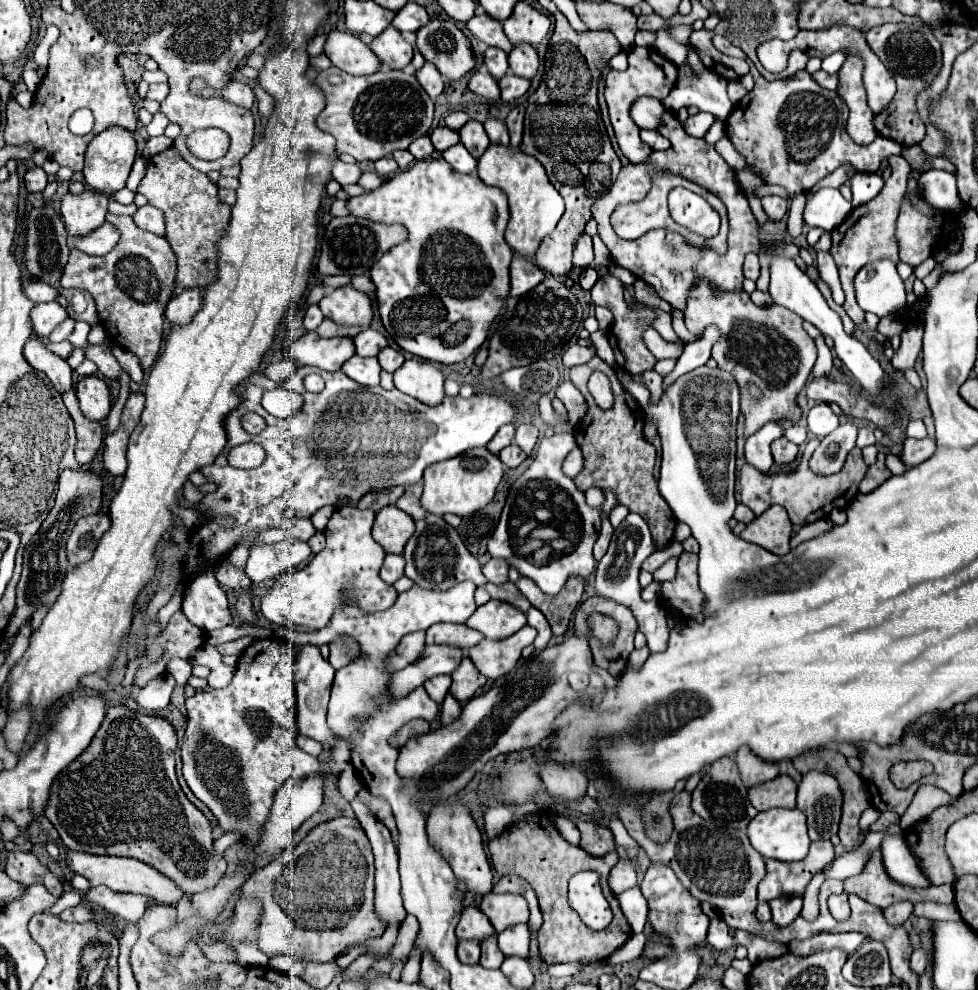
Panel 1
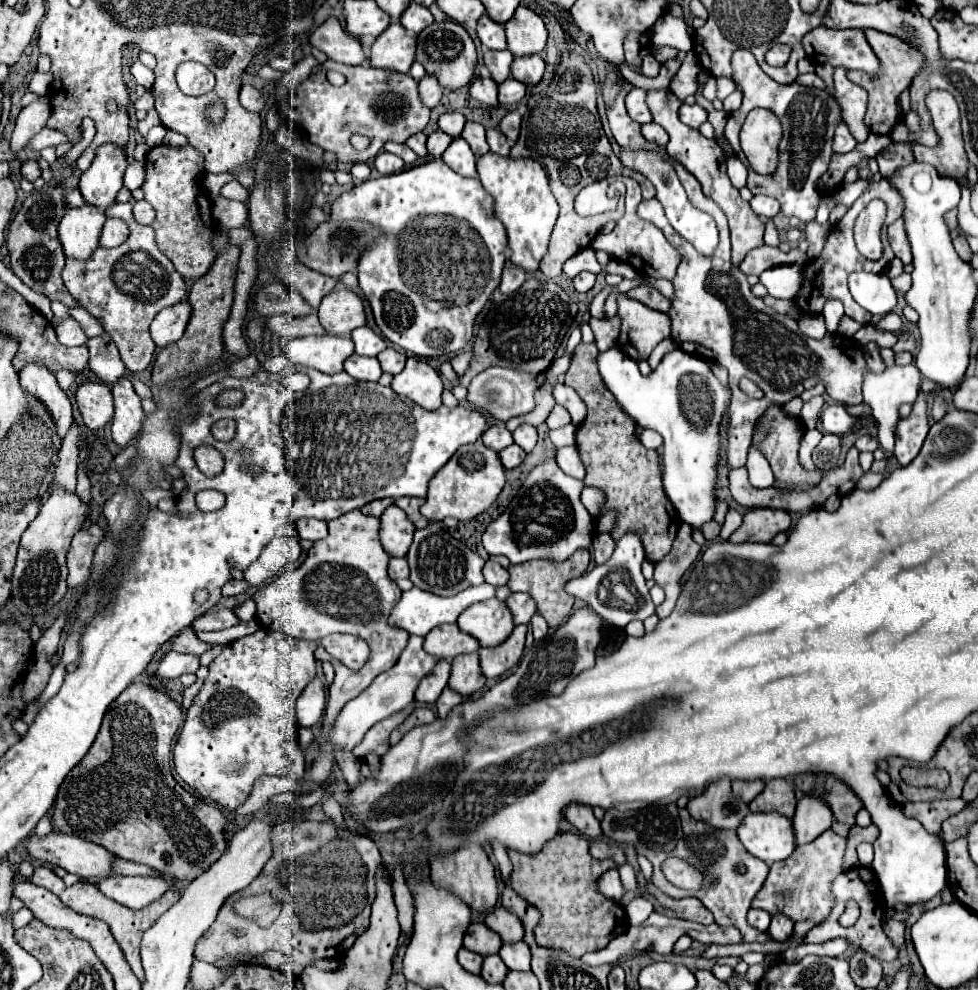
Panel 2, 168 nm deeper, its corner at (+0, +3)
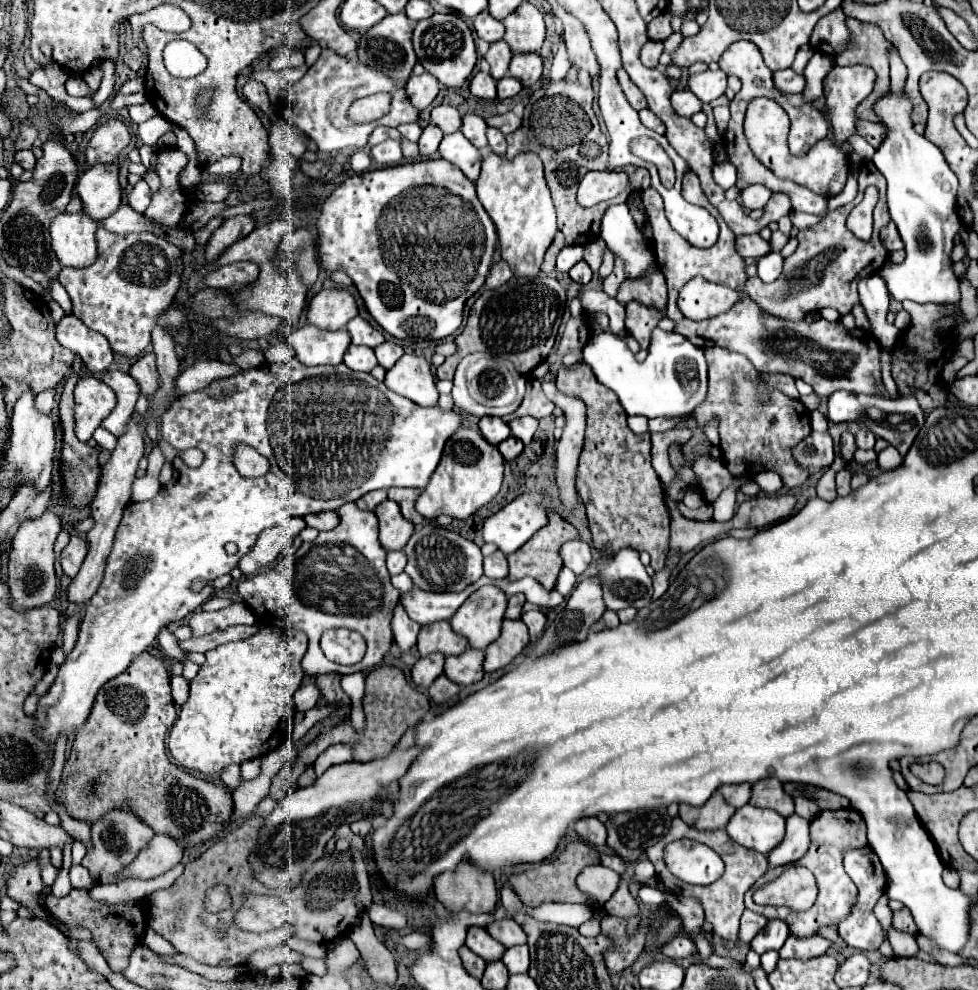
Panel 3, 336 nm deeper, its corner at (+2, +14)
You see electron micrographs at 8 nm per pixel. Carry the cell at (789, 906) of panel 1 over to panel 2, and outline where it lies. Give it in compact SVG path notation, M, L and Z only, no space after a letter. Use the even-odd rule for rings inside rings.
M773 915L771 925L769 925L767 931L771 933L771 937L773 937L775 941L785 941L785 939L791 937L793 925L795 925L795 923L793 923L787 915Z

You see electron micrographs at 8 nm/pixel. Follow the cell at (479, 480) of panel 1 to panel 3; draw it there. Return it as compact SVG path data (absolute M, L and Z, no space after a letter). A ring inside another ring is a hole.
M459 428L445 444L441 462L417 498L415 510L423 518L437 518L439 514L447 514L457 520L469 518L481 506L489 504L499 492L503 482L503 464L505 460L497 446L489 444L479 432L471 428Z

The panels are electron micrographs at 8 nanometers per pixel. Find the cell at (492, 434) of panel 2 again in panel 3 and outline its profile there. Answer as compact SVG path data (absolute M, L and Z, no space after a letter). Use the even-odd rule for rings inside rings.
M485 416L479 420L479 430L481 430L483 438L493 446L501 444L503 440L507 440L511 436L509 426L501 418L491 418L491 416Z

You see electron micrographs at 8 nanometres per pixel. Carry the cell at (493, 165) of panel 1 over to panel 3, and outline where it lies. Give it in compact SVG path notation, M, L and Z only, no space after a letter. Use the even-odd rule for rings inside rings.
M489 152L483 158L481 176L475 182L477 196L497 228L501 258L517 278L535 278L545 250L557 232L555 206L543 178L543 164L535 154L519 154L513 160Z

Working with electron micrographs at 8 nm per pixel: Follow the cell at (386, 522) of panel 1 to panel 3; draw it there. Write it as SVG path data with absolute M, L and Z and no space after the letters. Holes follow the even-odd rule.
M383 500L375 514L379 518L379 542L387 552L403 550L413 534L413 524L403 518L393 500Z

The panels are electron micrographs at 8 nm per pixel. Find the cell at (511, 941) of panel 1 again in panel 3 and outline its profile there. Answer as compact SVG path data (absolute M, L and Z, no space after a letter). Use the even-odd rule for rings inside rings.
M513 946L505 950L503 964L507 966L509 974L525 974L529 970L529 950L527 946Z

